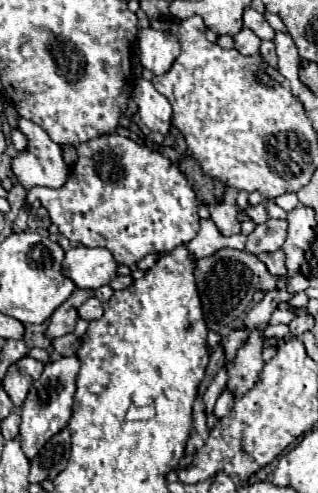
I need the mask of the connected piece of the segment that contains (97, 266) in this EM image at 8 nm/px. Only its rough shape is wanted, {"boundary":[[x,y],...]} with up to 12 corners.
{"boundary":[[76,246],[62,272],[76,288],[96,290],[116,276],[106,248]]}

